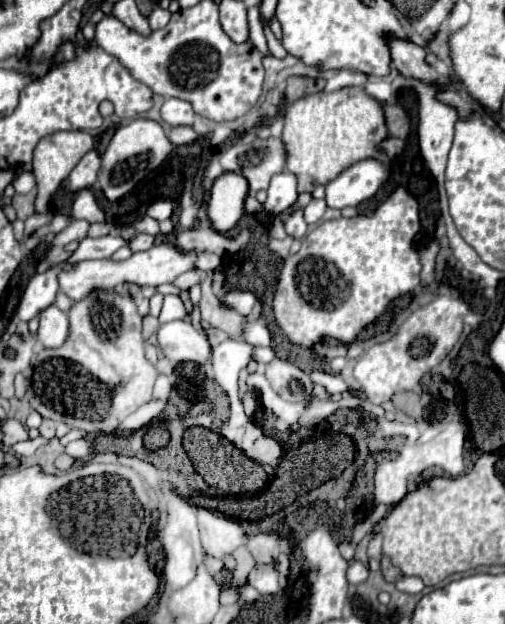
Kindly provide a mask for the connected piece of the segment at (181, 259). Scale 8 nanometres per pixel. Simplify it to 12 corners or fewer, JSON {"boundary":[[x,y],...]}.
{"boundary":[[161,243],[121,263],[81,261],[59,273],[81,301],[119,285],[158,287],[193,269],[195,251]]}

